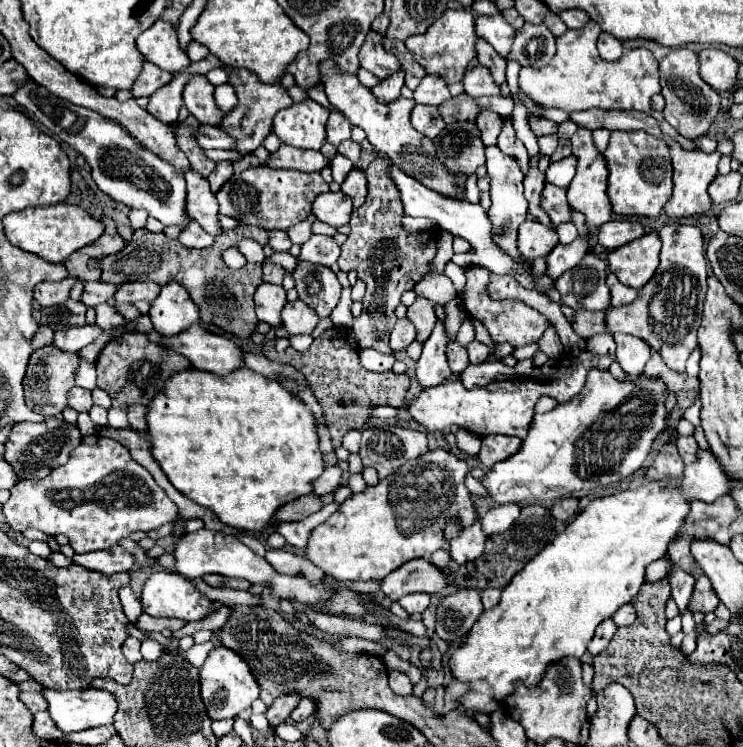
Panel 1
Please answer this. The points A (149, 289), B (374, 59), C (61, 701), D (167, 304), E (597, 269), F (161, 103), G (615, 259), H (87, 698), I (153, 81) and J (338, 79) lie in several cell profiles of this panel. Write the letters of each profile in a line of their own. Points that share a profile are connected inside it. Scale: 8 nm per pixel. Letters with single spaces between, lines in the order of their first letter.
A
B
C H
D
E
F
G
I
J

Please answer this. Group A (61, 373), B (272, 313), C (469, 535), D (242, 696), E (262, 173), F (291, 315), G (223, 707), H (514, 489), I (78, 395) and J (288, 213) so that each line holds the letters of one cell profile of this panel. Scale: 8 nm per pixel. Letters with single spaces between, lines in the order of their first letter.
A
B
C
D G
E J
F
H
I

